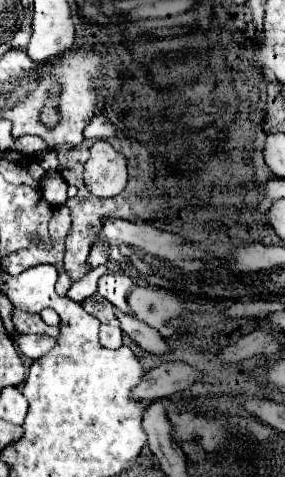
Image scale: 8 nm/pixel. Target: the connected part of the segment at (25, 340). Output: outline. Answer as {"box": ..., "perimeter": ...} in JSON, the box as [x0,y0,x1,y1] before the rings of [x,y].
{"box":[18,335,56,361],"perimeter":[[[20,335],[18,337],[18,347],[20,351],[30,357],[32,361],[42,357],[44,353],[48,353],[52,347],[56,345],[56,341],[48,335]]]}

